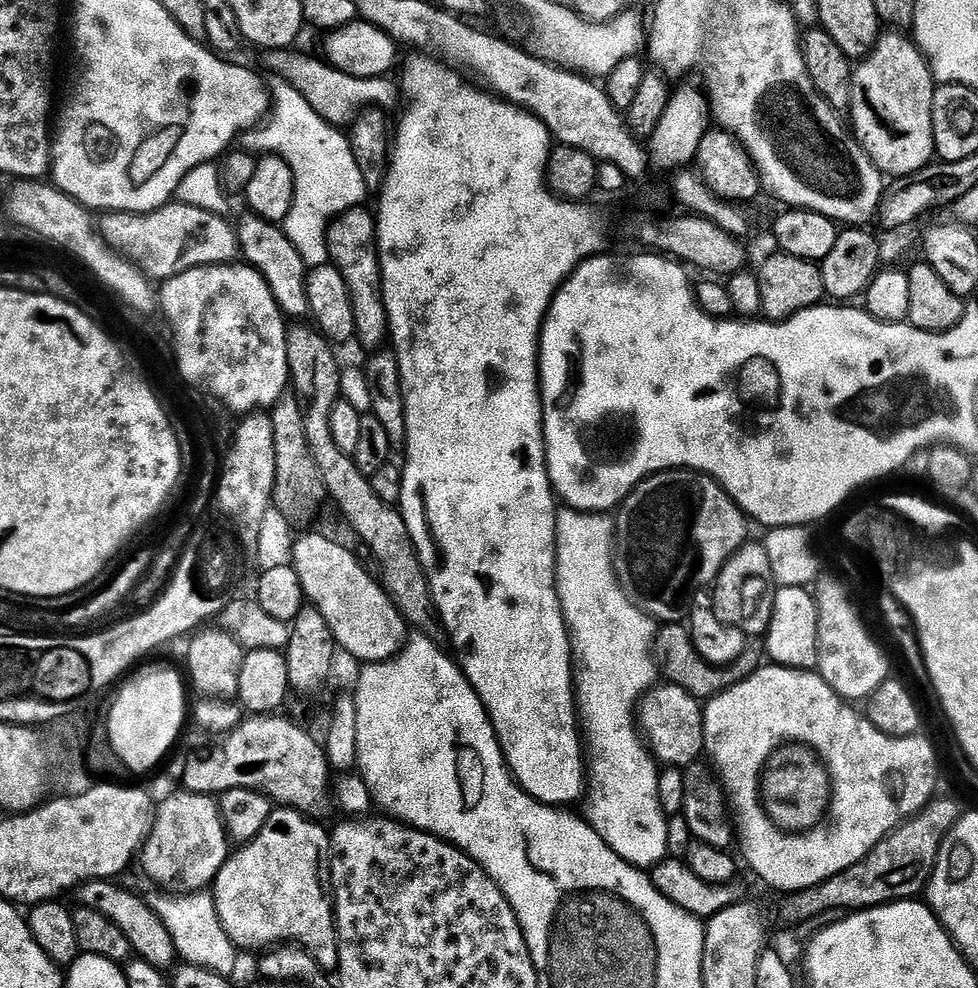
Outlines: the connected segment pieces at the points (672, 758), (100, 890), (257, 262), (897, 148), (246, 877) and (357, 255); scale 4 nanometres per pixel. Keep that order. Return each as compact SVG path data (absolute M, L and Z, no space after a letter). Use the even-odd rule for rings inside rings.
M657 683L640 697L638 728L651 755L661 765L683 770L697 763L704 752L704 709L701 701L673 684Z
M111 879L84 881L74 892L74 895L80 899L79 907L106 914L106 918L110 918L110 922L114 922L114 926L118 926L118 930L122 930L126 938L130 938L133 953L139 959L161 970L171 969L174 964L174 949L162 918L158 918L158 914L149 906L143 895L135 896L134 893L127 892L122 885L116 883L120 882L113 882Z
M251 214L244 216L236 226L243 259L257 272L263 274L264 281L270 286L271 293L274 294L281 311L287 317L291 319L307 317L309 315L308 269L302 262L301 255L294 250L293 244L279 225L270 224L267 220Z
M896 30L880 36L871 53L852 69L850 128L864 153L888 178L911 178L933 163L932 70L924 53Z
M277 807L269 816L269 820L264 823L262 830L252 840L247 841L243 845L241 852L233 851L228 857L228 861L222 866L222 870L216 875L214 881L214 897L216 899L216 908L218 918L221 920L222 926L226 930L226 934L232 939L237 949L244 950L244 948L260 948L265 946L276 946L281 942L295 942L299 947L303 948L305 952L310 953L315 959L317 965L321 969L332 970L339 969L340 955L338 954L338 946L336 945L336 917L334 915L334 900L330 895L329 889L326 887L326 880L320 877L320 863L327 861L330 856L330 836L327 831L323 832L318 825L312 820L307 820L303 811L290 807Z
M361 206L359 208L352 208L348 212L344 212L340 216L336 217L328 226L328 259L338 270L338 274L342 274L342 282L346 282L346 290L350 290L350 302L354 306L354 320L356 326L356 340L362 347L368 348L367 350L376 350L381 347L380 344L389 339L390 329L388 327L388 311L384 305L384 275L380 273L380 245L376 242L376 217L370 211L367 212L367 207Z

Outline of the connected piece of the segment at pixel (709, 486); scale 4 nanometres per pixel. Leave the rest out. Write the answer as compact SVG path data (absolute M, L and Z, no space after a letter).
M673 469L648 477L636 485L616 515L613 568L617 577L624 577L625 572L628 574L631 583L625 587L628 600L664 624L681 623L687 617L687 608L696 592L709 587L724 563L749 539L749 517L732 500L731 494L712 476L687 469Z

